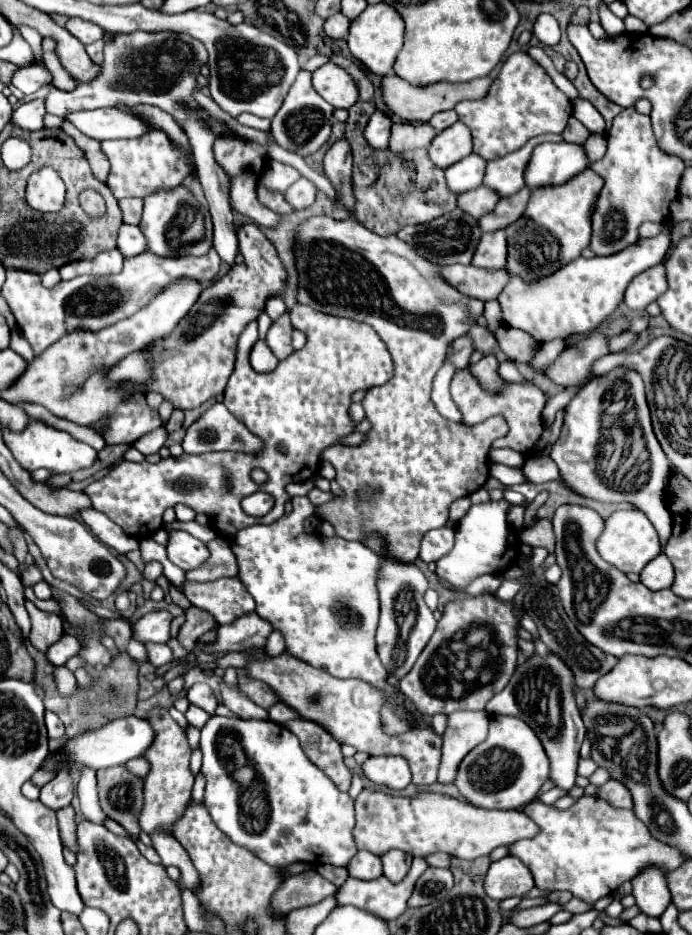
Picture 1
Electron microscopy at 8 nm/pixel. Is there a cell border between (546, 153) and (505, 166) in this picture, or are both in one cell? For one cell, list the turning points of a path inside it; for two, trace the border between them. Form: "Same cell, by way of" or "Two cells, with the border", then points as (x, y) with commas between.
Two cells, with the border (525, 186), (523, 178), (524, 171), (526, 170), (526, 165), (530, 160), (532, 151), (542, 143), (561, 143), (565, 140)

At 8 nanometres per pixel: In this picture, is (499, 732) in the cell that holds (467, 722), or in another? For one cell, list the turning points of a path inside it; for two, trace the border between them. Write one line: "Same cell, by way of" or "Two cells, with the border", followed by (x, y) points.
Two cells, with the border (453, 783), (464, 757), (487, 739), (491, 716)

